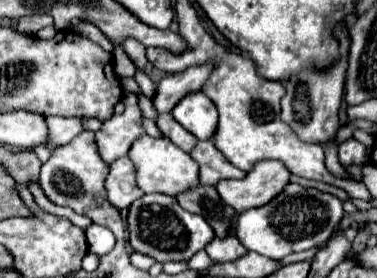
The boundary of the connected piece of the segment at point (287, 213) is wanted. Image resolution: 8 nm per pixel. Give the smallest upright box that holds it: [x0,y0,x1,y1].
[234,184,344,260]

